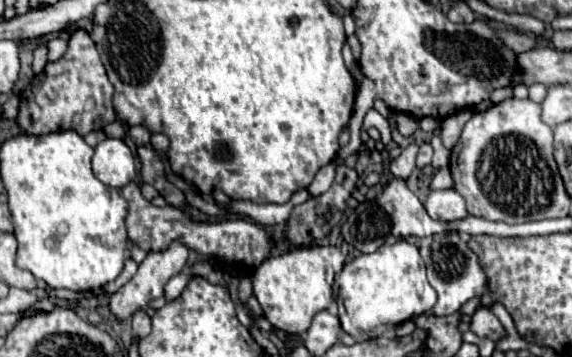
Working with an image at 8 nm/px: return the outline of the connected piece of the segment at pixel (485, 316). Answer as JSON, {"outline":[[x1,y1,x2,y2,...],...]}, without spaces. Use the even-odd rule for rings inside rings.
{"outline":[[477,309,473,313,473,319,471,319,471,331,477,335,477,337,487,337,491,341,501,341,507,337,507,331,505,327,501,325,501,321,487,309]]}

